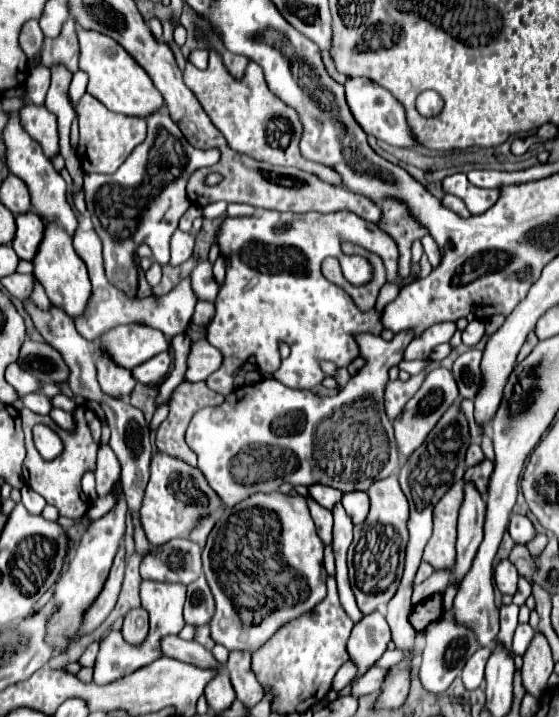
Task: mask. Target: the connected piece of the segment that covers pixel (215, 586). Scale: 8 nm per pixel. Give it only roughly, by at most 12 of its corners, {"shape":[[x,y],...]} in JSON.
{"shape":[[258,492],[202,552],[208,624],[254,652],[326,598],[304,496]]}

